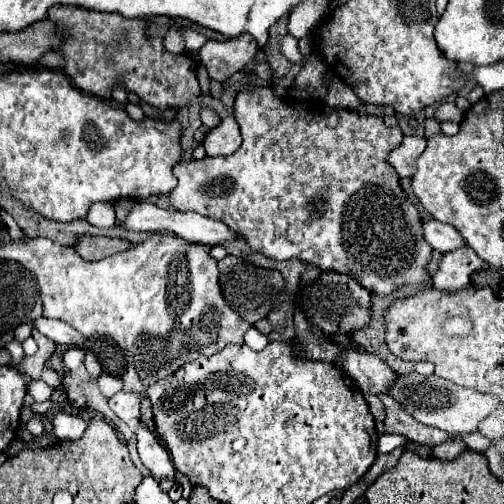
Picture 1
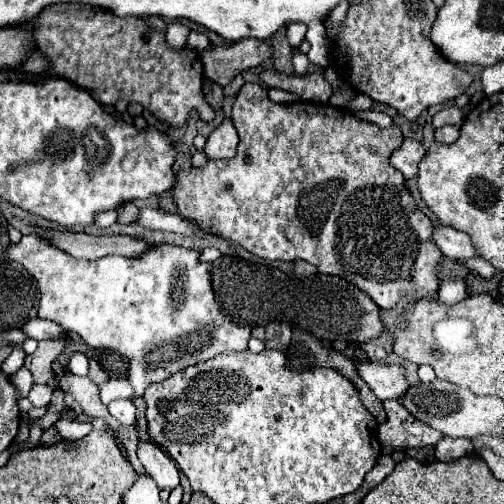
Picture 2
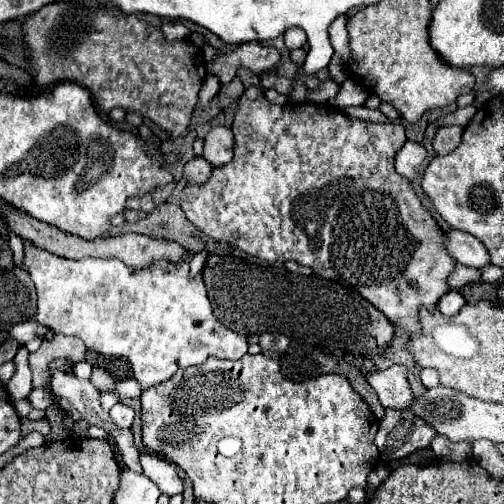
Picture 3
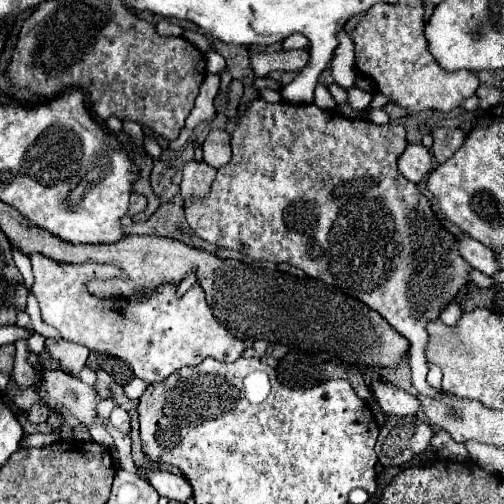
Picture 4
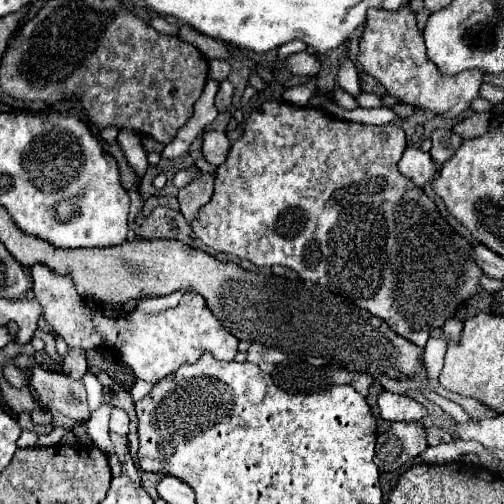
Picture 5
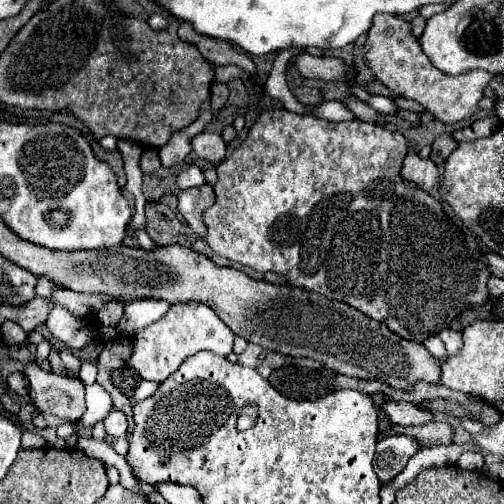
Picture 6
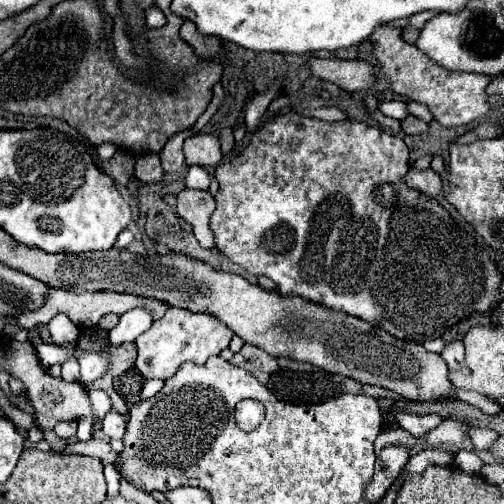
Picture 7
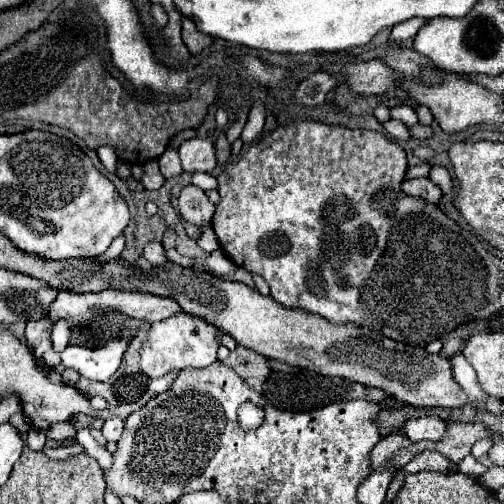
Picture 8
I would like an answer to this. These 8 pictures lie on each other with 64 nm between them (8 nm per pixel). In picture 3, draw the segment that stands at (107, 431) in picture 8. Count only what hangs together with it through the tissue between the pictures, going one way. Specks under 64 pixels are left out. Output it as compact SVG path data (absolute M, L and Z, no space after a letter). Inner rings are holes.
M116 404L112 410L110 410L110 418L120 426L120 428L130 428L132 426L132 420L134 420L134 410L124 406L124 404Z

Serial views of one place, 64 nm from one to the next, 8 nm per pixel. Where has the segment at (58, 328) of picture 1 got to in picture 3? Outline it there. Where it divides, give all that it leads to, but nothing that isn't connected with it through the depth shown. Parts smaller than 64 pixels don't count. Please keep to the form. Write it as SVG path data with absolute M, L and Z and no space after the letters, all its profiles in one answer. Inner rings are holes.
M26 320L26 322L20 322L20 324L14 324L10 330L8 330L8 338L10 340L16 340L20 344L26 344L34 338L44 338L46 334L46 328L40 326L38 322L32 322L32 320Z

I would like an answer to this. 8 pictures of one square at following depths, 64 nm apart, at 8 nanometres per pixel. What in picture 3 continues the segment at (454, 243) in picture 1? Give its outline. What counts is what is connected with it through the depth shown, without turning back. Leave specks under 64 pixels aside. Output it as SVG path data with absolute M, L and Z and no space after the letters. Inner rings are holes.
M450 230L450 232L446 232L446 236L448 236L448 252L460 264L472 266L478 270L492 264L488 258L488 250L474 236L460 232L460 230Z

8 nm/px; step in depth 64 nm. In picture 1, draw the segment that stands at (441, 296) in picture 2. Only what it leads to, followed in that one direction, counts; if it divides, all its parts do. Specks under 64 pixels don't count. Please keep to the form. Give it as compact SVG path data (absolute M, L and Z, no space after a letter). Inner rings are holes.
M466 246L454 252L444 254L438 272L432 276L434 288L446 294L456 294L470 284L470 274L478 270L486 270L488 264L476 256L476 252Z

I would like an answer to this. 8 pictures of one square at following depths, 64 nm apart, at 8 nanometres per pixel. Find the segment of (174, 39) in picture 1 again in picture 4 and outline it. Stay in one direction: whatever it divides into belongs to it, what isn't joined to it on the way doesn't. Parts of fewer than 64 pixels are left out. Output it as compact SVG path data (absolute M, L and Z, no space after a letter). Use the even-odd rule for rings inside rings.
M160 20L156 24L156 30L162 36L180 36L182 34L182 28L178 24L172 24L172 22L166 22L166 20Z

